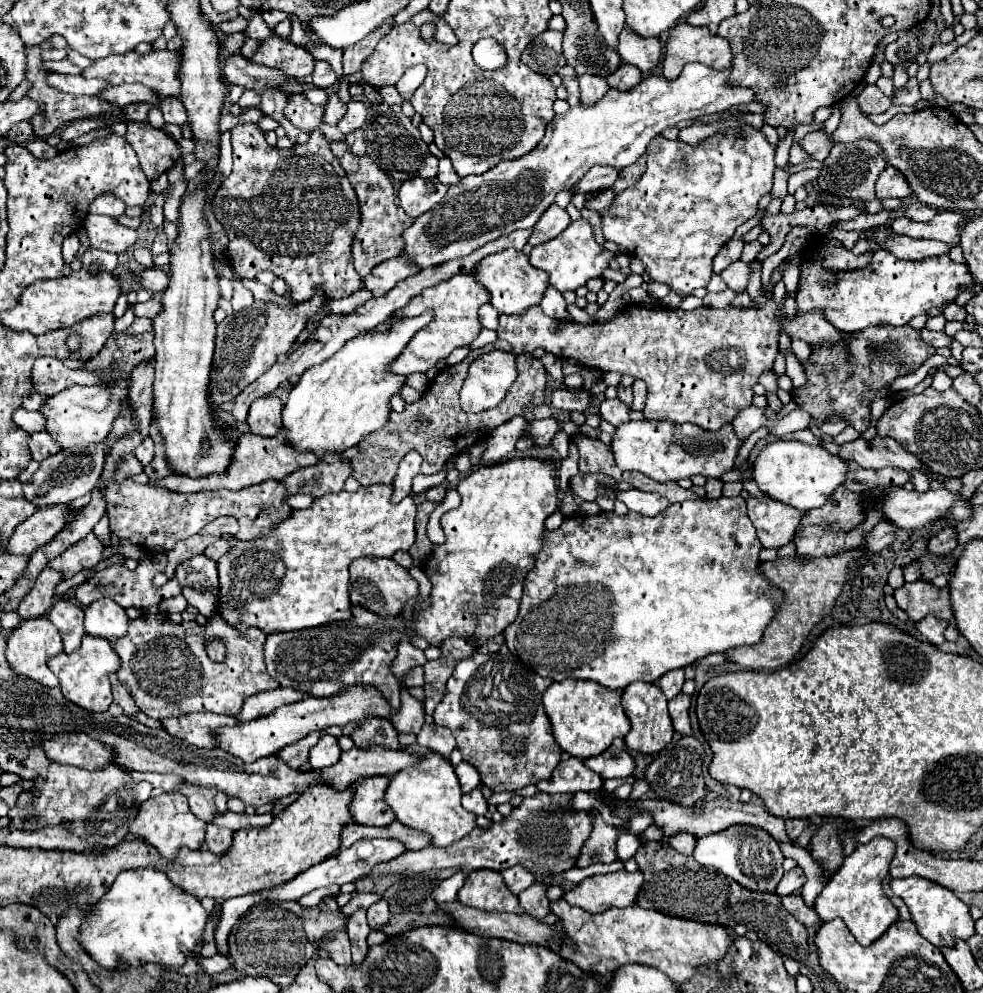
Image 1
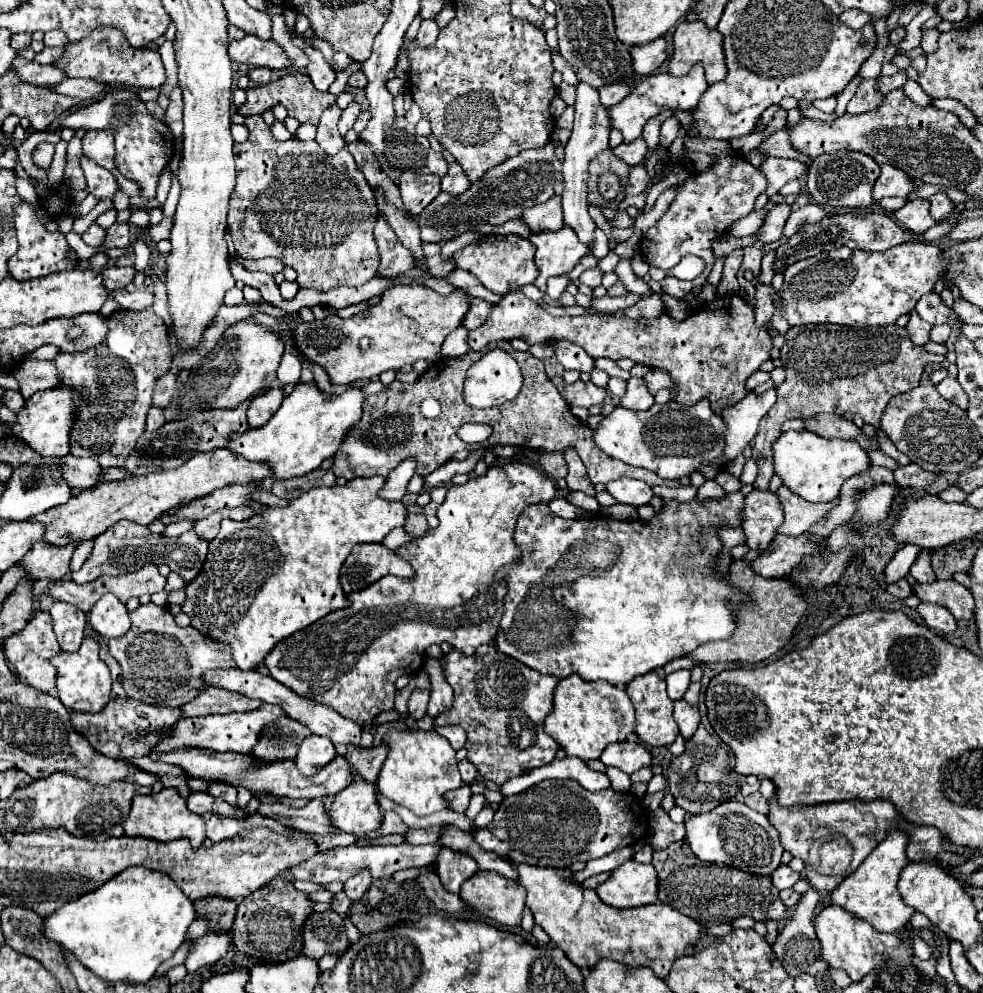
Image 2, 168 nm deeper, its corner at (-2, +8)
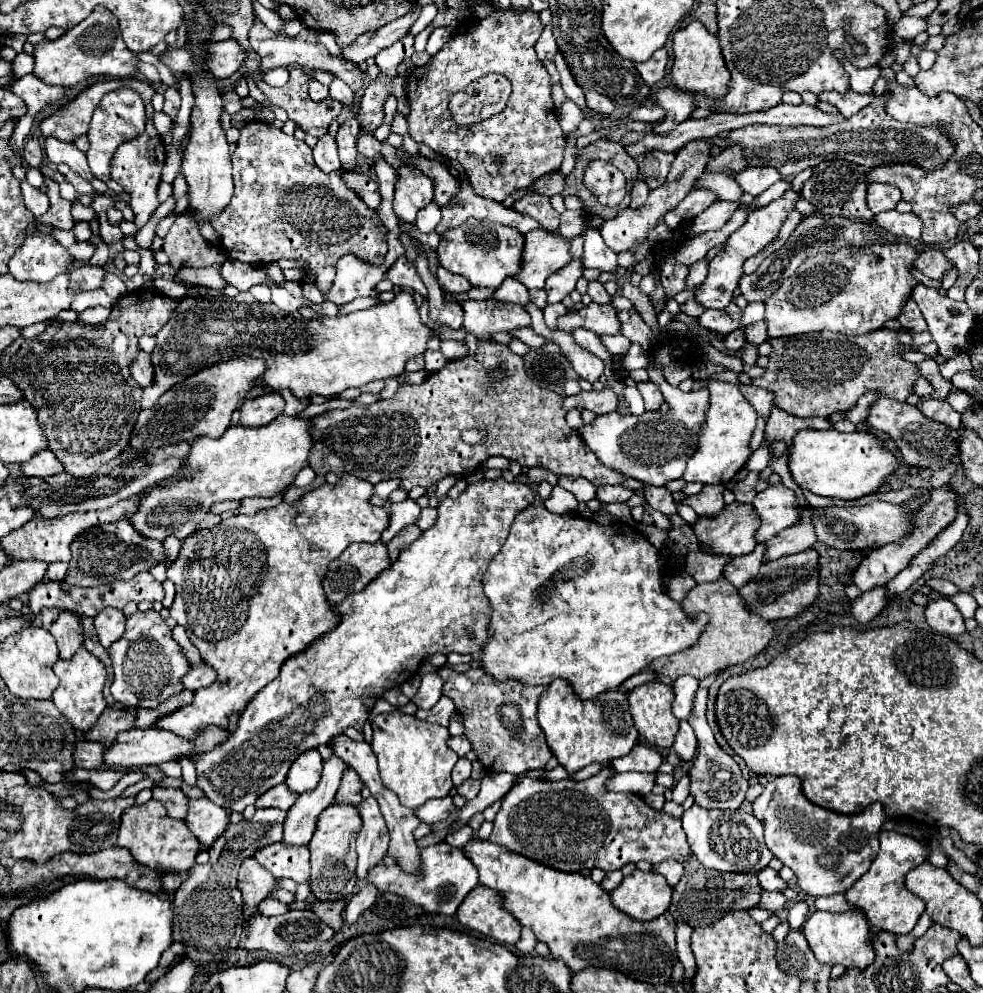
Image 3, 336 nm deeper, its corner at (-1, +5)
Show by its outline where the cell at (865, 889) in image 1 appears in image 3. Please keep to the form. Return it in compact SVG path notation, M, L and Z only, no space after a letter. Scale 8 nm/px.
M881 831L879 843L881 843L879 853L871 863L869 871L863 877L859 877L859 881L855 881L855 885L845 893L845 897L849 905L865 911L873 927L879 927L895 935L905 935L913 931L917 919L925 911L925 903L919 897L915 897L911 891L907 891L905 875L927 859L929 849L923 841L917 841L913 837L895 831Z

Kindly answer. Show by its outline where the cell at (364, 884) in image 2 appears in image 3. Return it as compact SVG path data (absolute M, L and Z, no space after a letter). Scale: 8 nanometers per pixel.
M375 797L361 801L359 815L361 815L363 825L361 825L361 831L357 837L357 855L359 855L357 877L359 877L359 881L363 881L365 875L369 873L369 869L373 865L377 865L379 857L383 857L387 853L389 833L387 833L387 825L383 821L383 815L379 811Z

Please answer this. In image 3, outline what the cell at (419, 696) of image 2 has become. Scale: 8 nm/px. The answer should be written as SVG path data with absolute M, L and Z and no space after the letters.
M429 673L423 677L421 681L421 687L417 691L417 695L413 697L413 703L419 707L419 709L431 709L439 697L441 697L441 677L437 673Z

